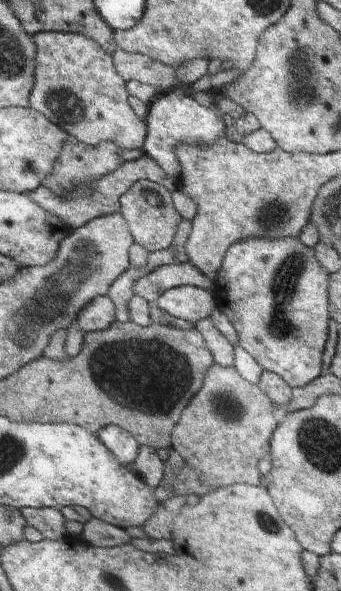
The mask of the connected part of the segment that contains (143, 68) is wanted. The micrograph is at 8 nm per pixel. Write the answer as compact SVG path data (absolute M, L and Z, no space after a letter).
M116 48L111 55L116 74L124 80L144 82L151 86L160 86L168 92L177 85L172 67L164 66L141 53L128 53Z

